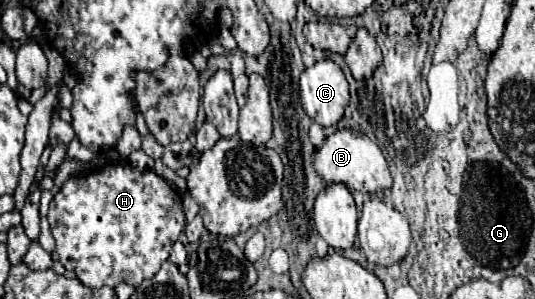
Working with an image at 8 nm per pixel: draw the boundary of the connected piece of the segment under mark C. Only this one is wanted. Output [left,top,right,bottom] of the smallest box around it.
[300,61,348,127]

